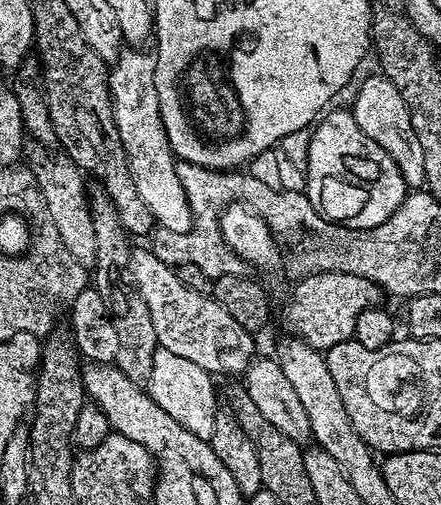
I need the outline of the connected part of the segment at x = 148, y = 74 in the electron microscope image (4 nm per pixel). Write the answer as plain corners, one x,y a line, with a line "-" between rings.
145,49
122,50
116,56
109,72
109,95
113,98
113,116
117,132
121,138
121,144
125,146
125,155
129,159
129,172
135,181
135,189
139,197
143,197
143,203
152,212
156,226
171,233
187,233
193,230
193,207
185,196
185,187
177,176
178,160
169,148
169,138
165,132
165,126
161,120
161,106
155,89
155,69
153,68
154,56
145,52

